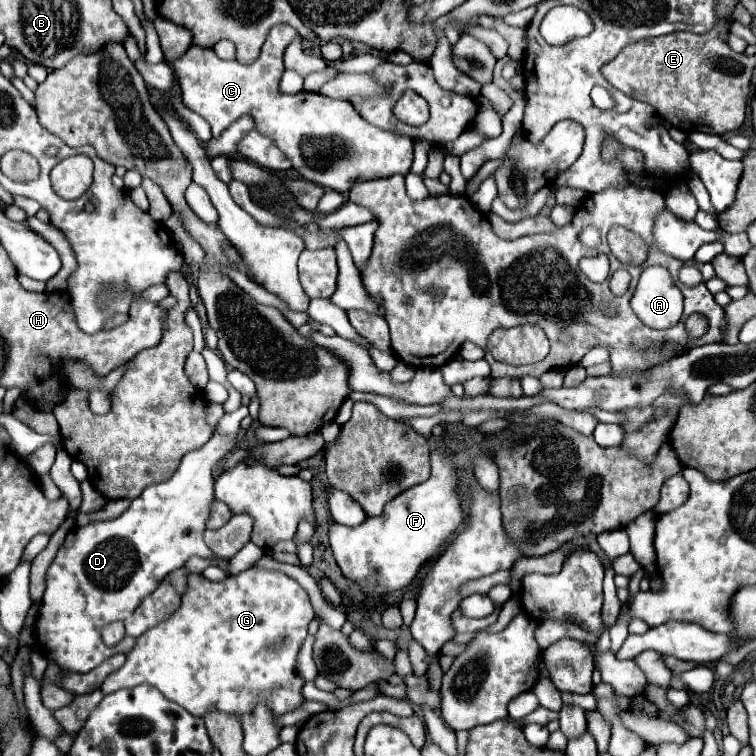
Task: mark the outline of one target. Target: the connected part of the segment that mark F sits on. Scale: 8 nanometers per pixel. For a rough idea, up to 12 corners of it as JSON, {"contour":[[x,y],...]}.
{"contour":[[448,450],[380,516],[330,522],[342,574],[382,598],[462,522]]}

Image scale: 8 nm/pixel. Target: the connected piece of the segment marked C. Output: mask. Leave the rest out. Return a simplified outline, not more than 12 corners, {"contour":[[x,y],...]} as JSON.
{"contour":[[270,30],[256,62],[190,46],[182,102],[220,136],[250,114],[302,178],[346,194],[408,174],[414,140],[350,102],[280,94]]}

